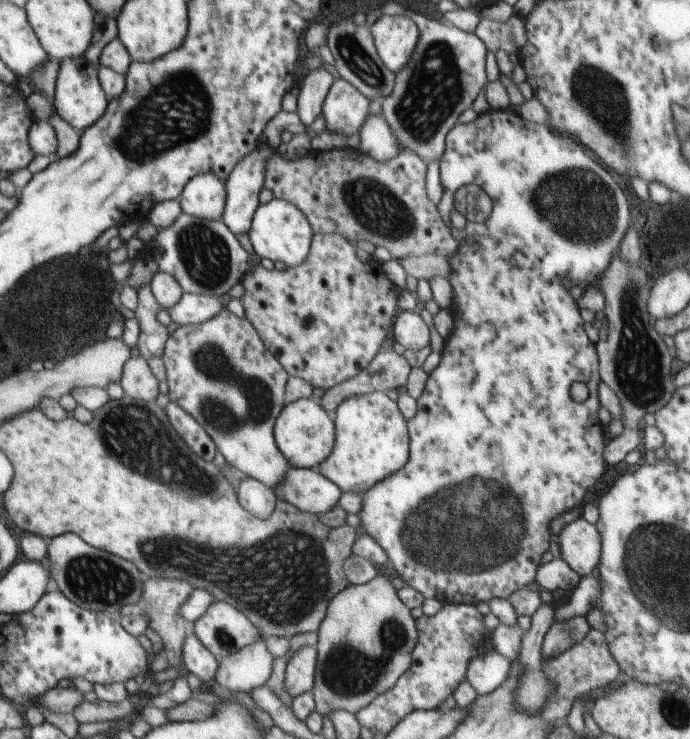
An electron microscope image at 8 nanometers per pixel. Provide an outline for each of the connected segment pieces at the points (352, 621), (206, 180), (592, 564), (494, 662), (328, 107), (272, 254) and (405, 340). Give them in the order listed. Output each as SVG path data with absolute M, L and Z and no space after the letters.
M375 575L361 584L350 584L328 604L325 618L318 631L317 668L313 698L316 712L323 717L344 710L356 715L380 694L387 692L410 669L417 644L417 626L411 611L400 601L392 582Z
M211 173L194 176L178 200L185 214L206 221L221 220L227 200L225 184Z
M581 517L570 522L558 537L561 559L581 578L592 574L601 558L601 537L596 526Z
M484 652L470 660L467 667L467 681L478 695L492 693L502 686L510 674L511 661L498 652Z
M341 77L336 78L333 86L322 104L322 118L326 120L325 130L358 134L364 120L369 115L370 98L366 98L360 90L357 90Z
M273 199L268 204L259 204L251 222L249 237L254 253L273 263L283 262L286 267L298 266L306 260L313 240L313 229L306 216L286 200Z
M418 309L396 316L394 338L406 350L420 351L430 345L430 330Z

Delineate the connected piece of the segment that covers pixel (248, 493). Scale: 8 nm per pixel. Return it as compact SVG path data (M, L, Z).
M251 477L240 482L237 496L242 508L261 520L266 520L276 507L277 497L273 490Z

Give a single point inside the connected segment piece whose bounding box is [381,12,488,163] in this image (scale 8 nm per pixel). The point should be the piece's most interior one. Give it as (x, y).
(444, 76)

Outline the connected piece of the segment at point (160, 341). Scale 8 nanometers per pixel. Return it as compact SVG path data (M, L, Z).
M140 286L137 294L140 303L135 314L140 323L140 337L135 353L148 362L163 356L170 334L160 320L162 309L153 297L150 286Z

